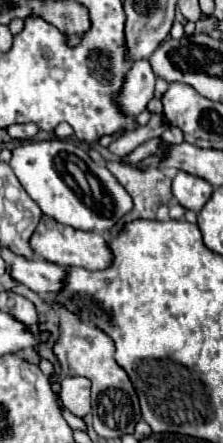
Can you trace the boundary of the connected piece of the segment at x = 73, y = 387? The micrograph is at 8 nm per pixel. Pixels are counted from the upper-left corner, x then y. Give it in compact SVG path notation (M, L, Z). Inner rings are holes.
M65 376L61 380L61 402L63 402L63 406L69 408L75 416L83 418L91 410L89 390L91 390L91 380L87 380L83 376Z

